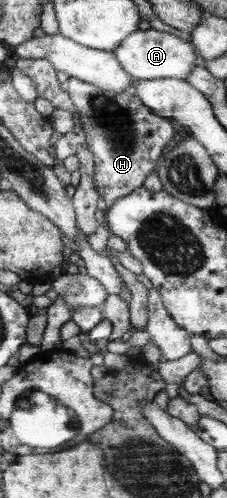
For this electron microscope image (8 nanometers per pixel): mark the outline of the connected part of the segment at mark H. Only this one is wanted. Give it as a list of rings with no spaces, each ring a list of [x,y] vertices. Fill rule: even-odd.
[[[73,77],[62,82],[62,87],[69,92],[88,136],[88,146],[94,156],[94,179],[99,193],[97,206],[106,211],[117,200],[143,187],[157,160],[163,158],[163,148],[173,140],[175,126],[167,117],[153,113],[131,92],[109,92]]]

